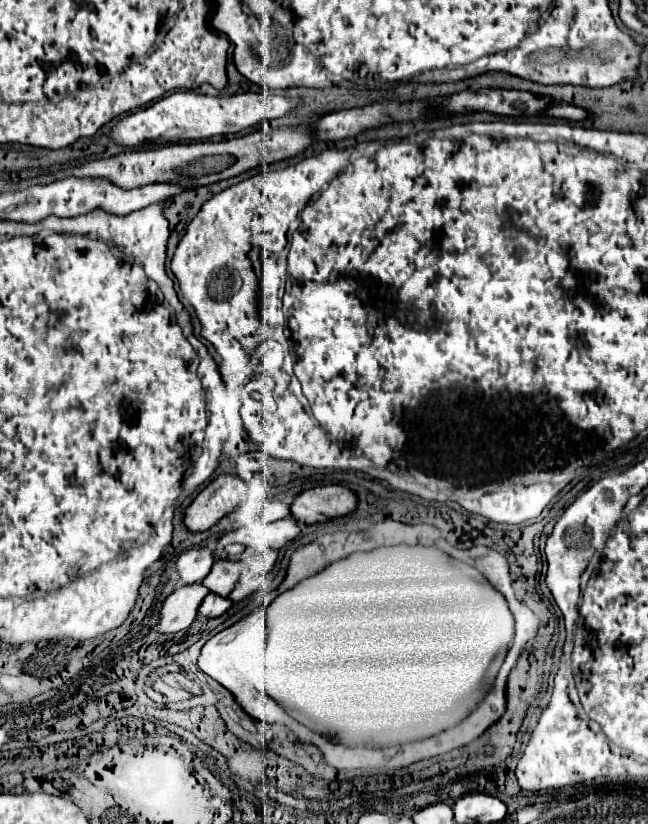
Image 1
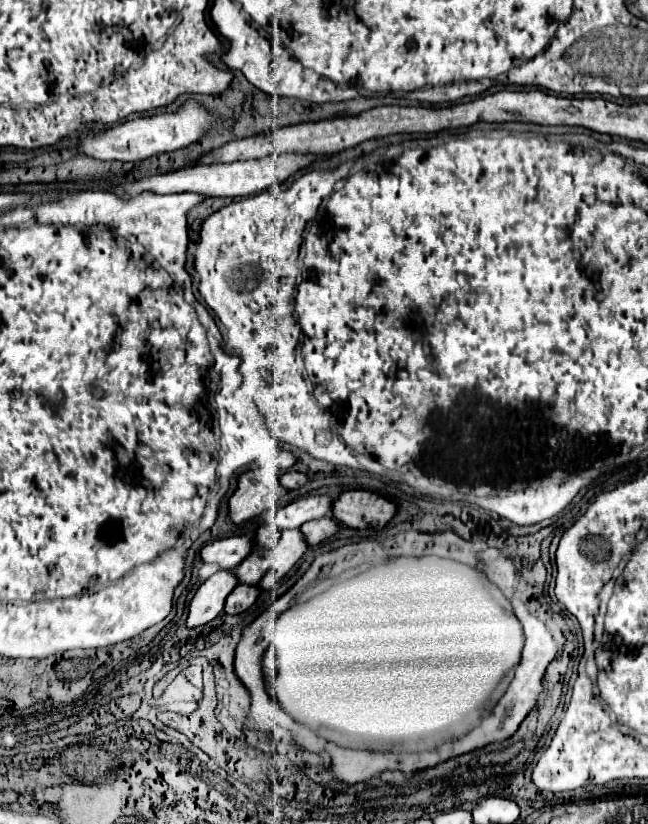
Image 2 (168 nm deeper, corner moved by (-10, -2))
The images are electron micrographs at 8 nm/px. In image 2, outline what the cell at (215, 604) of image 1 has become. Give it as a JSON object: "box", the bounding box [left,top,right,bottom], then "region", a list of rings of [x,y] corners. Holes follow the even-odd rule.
{"box":[225,583,259,615],"region":[[[239,583],[231,595],[227,597],[227,603],[225,603],[225,613],[229,615],[237,615],[237,613],[243,613],[247,611],[259,597],[259,587],[257,585],[245,585],[245,583]]]}

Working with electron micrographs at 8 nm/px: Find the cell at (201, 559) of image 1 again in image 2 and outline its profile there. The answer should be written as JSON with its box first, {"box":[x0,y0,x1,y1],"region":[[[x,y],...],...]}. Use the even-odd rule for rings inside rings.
{"box":[201,535,253,569],"region":[[[233,535],[217,539],[203,547],[201,557],[205,563],[219,563],[221,569],[235,569],[253,549],[253,539],[243,535]]]}

